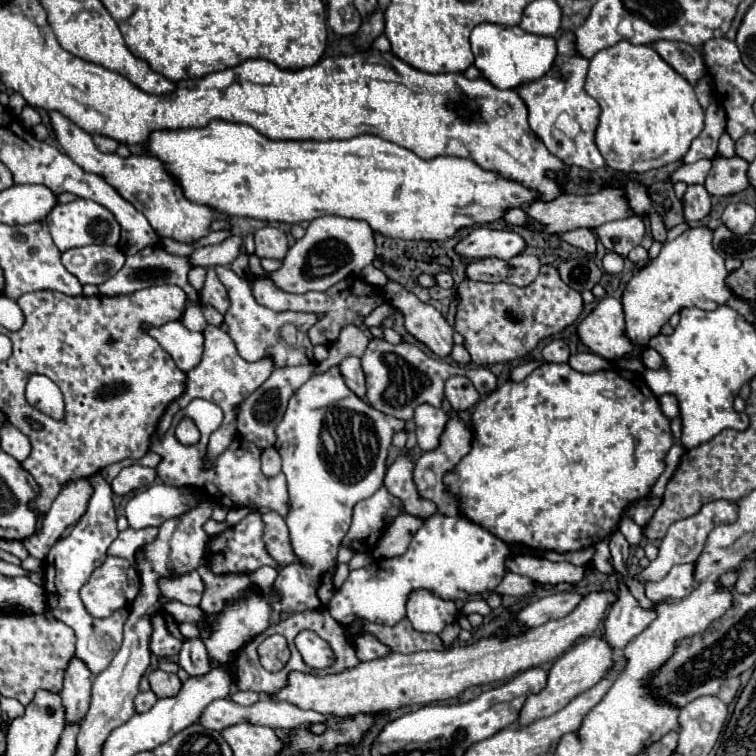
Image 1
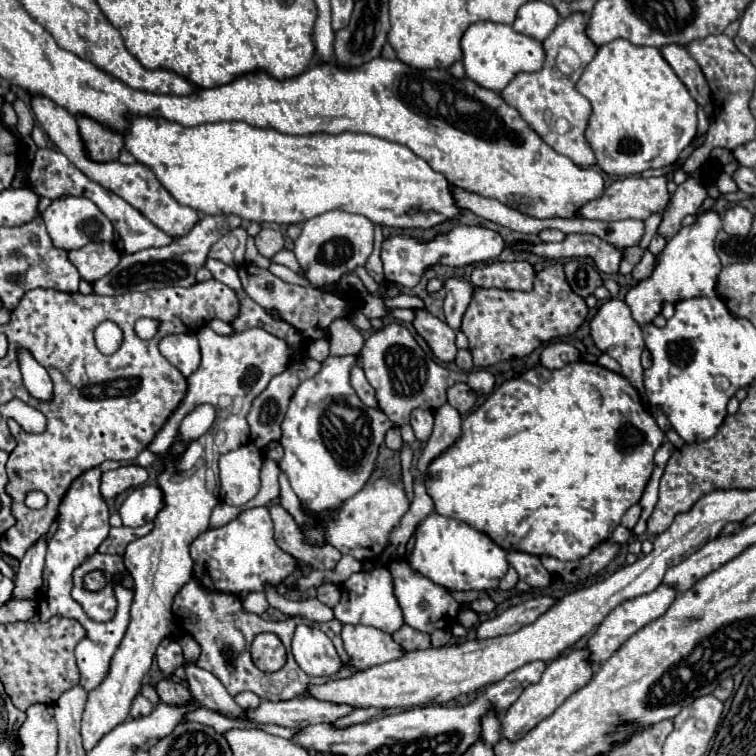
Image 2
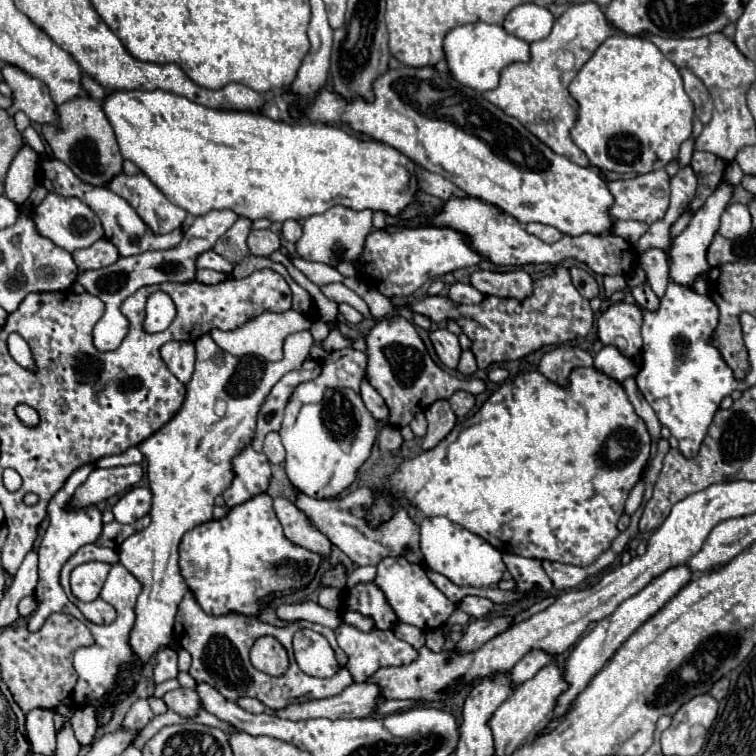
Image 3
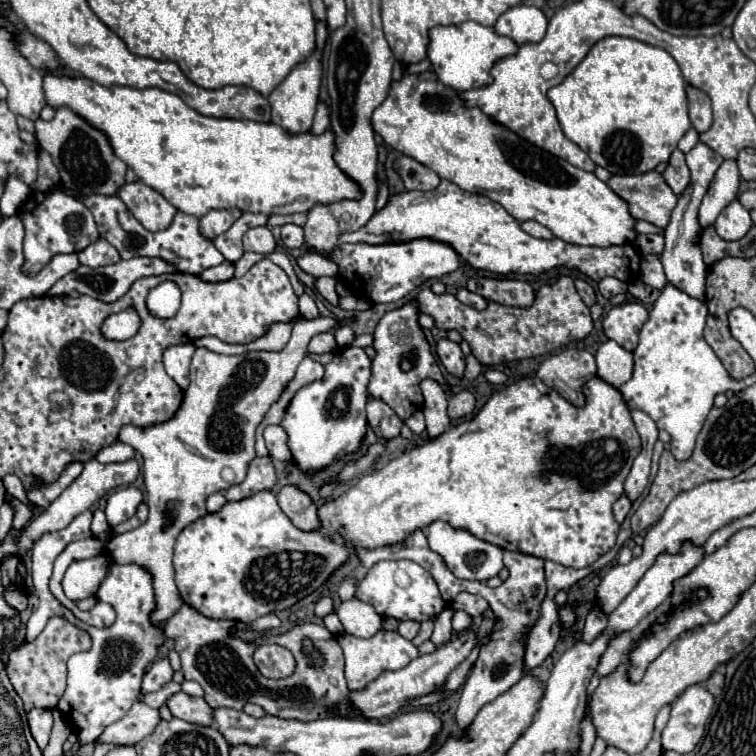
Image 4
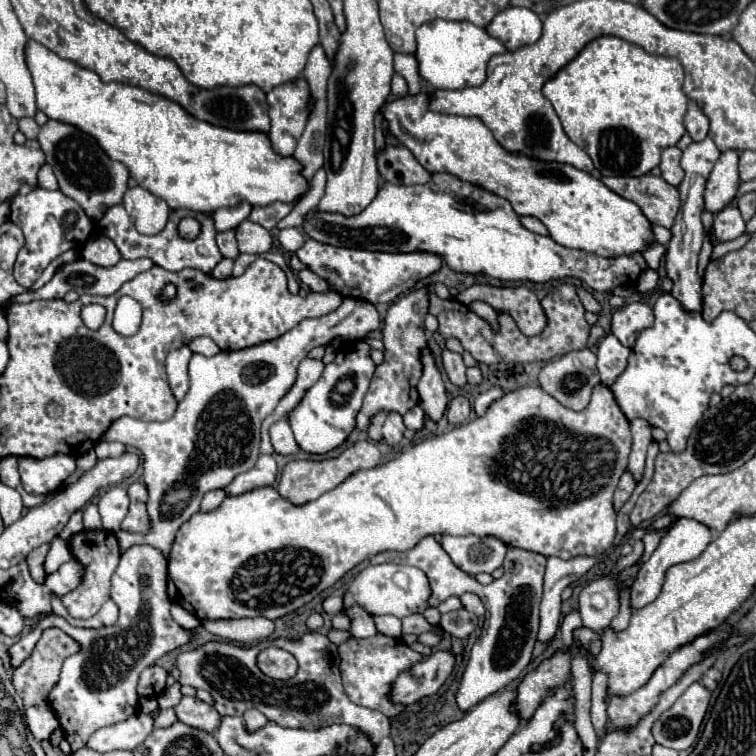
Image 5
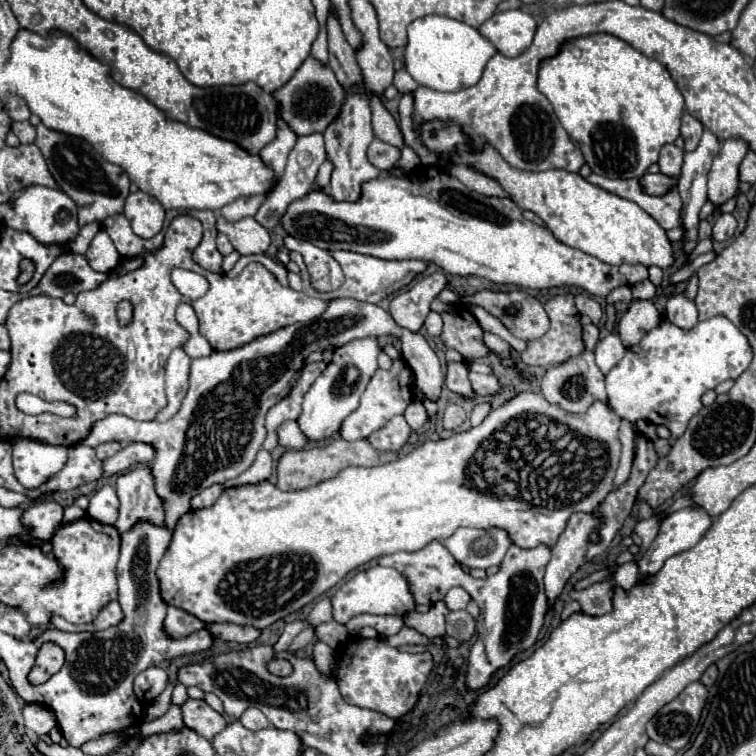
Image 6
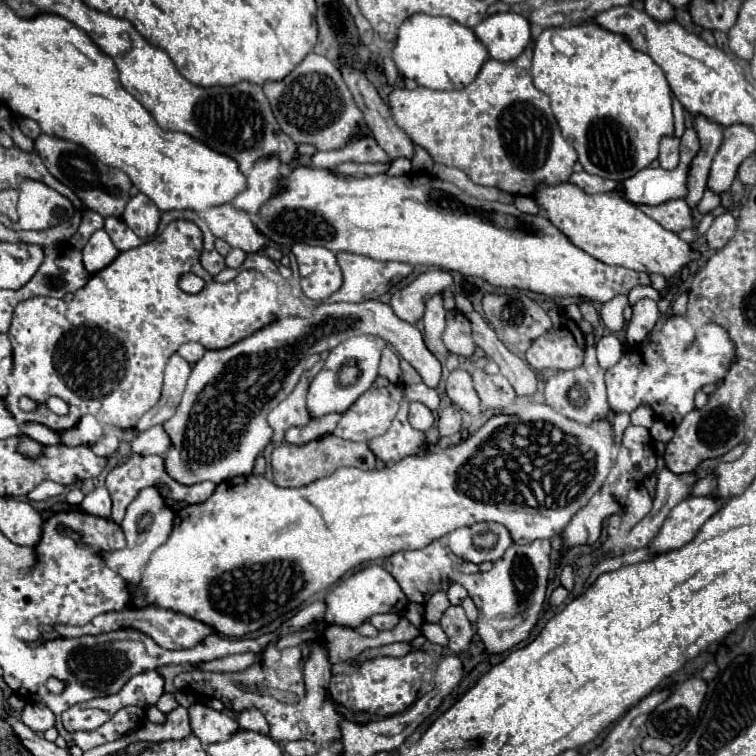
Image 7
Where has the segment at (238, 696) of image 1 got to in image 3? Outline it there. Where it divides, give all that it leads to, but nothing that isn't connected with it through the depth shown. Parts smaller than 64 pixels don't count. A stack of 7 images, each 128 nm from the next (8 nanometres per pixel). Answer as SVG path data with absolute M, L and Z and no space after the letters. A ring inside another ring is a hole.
M244 696L244 698L236 700L236 702L238 702L238 706L242 706L242 708L248 710L248 712L254 712L254 714L260 714L260 712L266 710L266 706L264 706L260 700L256 700L256 698L248 698L248 696Z

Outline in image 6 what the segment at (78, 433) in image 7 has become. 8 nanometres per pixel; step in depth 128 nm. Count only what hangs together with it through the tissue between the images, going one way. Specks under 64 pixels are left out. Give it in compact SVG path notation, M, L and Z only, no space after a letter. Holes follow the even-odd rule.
M338 298L338 300L332 300L330 306L326 308L326 312L322 316L318 316L316 320L310 320L304 324L292 324L288 328L280 328L280 330L276 330L268 336L260 336L260 338L256 338L256 340L252 340L236 350L212 352L206 358L194 358L192 366L190 366L188 394L186 394L178 414L172 416L170 420L166 420L166 422L158 422L158 420L138 422L138 420L132 420L124 414L110 414L108 418L98 420L92 426L88 440L82 440L82 444L96 448L98 444L112 442L114 438L124 438L124 442L150 444L156 452L156 456L150 464L150 470L154 476L154 488L164 504L166 528L174 530L176 522L186 512L192 510L190 500L198 492L202 492L202 488L208 488L212 484L224 484L226 480L236 478L238 474L242 474L244 470L248 470L252 466L252 462L254 462L254 458L256 458L256 454L262 448L262 442L266 438L266 428L264 428L266 412L276 402L280 402L284 396L290 394L292 386L296 384L296 380L300 376L300 370L302 370L308 354L316 352L316 350L336 350L336 348L340 348L356 338L368 338L368 336L394 336L394 338L398 338L402 356L408 362L408 366L412 368L414 378L416 378L416 386L422 392L422 396L426 400L432 400L432 402L436 402L440 398L440 392L442 392L440 360L438 360L436 352L430 348L430 344L422 338L422 334L402 330L400 326L396 326L392 316L376 304L368 304L368 302L360 302L360 300L352 300L352 298Z

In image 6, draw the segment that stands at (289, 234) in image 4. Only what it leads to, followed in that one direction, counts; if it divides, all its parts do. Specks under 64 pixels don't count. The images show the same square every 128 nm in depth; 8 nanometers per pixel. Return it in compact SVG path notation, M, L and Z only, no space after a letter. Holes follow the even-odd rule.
M284 236L284 244L288 250L296 250L304 256L304 262L308 266L308 272L312 276L312 286L320 292L330 292L342 286L344 282L344 274L340 264L322 248L306 242L306 240L298 240L294 236Z

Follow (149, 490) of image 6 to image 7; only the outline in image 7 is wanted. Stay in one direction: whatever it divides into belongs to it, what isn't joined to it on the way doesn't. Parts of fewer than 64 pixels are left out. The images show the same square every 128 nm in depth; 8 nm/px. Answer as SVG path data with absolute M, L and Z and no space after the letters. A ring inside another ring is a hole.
M132 454L126 464L114 468L114 470L108 474L108 478L106 478L106 488L108 488L110 496L112 496L112 516L110 516L110 518L112 518L116 524L120 524L120 522L124 520L124 514L126 514L128 504L136 498L136 494L138 494L140 490L144 490L144 488L148 488L148 486L152 486L152 488L156 488L156 490L160 492L160 496L164 498L164 504L166 504L168 508L170 508L172 504L176 504L176 502L202 504L202 502L206 502L206 500L212 496L212 492L216 490L216 484L214 484L214 482L204 482L204 484L196 484L196 486L180 486L180 484L176 484L176 482L164 472L164 460L162 460L160 456L136 456L136 454Z

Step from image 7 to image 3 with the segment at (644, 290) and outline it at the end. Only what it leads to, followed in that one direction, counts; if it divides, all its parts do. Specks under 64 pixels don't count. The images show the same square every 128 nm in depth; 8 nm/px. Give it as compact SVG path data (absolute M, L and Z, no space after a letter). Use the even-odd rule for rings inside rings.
M648 248L642 254L640 264L646 270L650 288L654 290L654 294L658 298L662 298L664 292L666 292L666 286L670 282L670 278L668 278L668 258L666 258L666 252L660 250L660 248Z

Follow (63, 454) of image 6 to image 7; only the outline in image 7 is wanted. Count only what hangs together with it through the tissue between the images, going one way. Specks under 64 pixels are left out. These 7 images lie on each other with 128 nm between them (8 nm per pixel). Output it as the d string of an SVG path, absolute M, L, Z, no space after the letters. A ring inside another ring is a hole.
M20 434L18 452L20 452L22 456L30 458L30 460L36 460L36 458L40 458L40 456L42 456L42 452L44 452L44 446L42 446L42 444L38 444L36 440L32 440L30 436L26 436L26 434Z

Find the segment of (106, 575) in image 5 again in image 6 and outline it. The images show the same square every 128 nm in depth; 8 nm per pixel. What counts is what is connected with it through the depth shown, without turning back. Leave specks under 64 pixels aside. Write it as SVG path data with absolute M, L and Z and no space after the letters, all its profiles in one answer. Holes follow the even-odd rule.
M80 518L72 524L62 524L52 538L52 546L58 562L64 566L64 578L50 584L50 588L42 592L42 606L52 614L60 614L72 624L92 622L110 600L116 600L116 562L120 534L114 526L100 524L92 518Z

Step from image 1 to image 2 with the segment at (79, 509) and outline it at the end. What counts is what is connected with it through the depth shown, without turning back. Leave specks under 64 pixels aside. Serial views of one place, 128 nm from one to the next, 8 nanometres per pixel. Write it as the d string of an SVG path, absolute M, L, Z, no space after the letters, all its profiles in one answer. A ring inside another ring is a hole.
M46 536L38 538L24 558L20 560L18 566L18 576L16 576L16 598L32 598L36 596L38 588L42 586L42 568L44 568L44 558L46 558Z

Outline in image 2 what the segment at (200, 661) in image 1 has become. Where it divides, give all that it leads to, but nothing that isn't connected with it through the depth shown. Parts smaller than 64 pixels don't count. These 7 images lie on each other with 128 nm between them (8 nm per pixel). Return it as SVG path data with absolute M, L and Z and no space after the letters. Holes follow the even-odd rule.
M186 662L184 670L186 670L188 688L190 688L194 700L200 700L200 704L204 704L204 708L222 712L226 716L244 718L244 710L240 710L240 706L234 702L234 698L226 692L224 684L220 684L220 680L212 672L200 668L196 662Z

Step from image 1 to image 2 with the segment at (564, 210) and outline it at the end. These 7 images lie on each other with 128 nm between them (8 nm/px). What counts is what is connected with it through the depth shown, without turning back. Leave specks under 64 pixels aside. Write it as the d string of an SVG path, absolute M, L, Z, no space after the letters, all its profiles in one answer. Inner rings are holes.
M660 176L660 178L624 178L624 180L616 180L614 184L610 184L600 198L590 200L584 206L580 206L578 216L588 218L588 220L604 220L604 222L626 220L626 218L646 220L650 214L662 212L666 208L668 200L670 200L670 196L666 190L666 176Z

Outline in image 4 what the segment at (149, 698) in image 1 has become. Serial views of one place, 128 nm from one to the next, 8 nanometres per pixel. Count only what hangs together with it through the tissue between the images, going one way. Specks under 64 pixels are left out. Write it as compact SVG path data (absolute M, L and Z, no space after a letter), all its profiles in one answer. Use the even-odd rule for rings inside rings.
M138 700L124 718L118 722L110 724L98 742L112 742L112 744L122 744L122 746L134 746L138 744L144 736L152 734L156 724L160 724L160 714L158 710L150 708L142 700Z

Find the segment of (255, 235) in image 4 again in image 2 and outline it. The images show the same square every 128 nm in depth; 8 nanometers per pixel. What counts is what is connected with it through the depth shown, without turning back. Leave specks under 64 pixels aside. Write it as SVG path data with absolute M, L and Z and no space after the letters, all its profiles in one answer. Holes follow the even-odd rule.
M262 228L254 240L256 240L258 252L266 258L272 258L276 252L280 252L284 248L284 236L272 228Z

